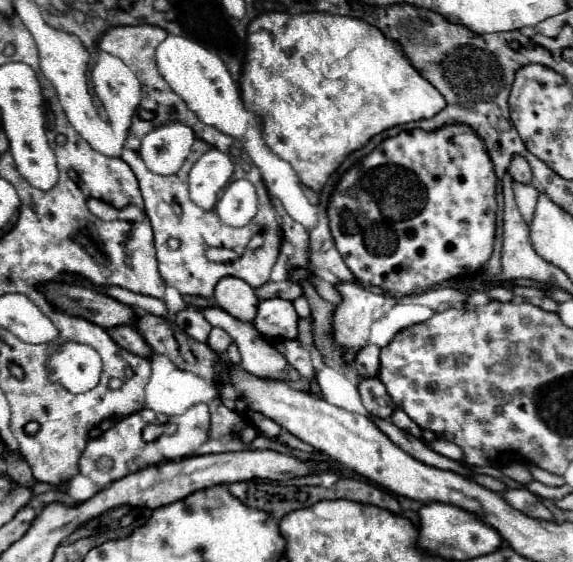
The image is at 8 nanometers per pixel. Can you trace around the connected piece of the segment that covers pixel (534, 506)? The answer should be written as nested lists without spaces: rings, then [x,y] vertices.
[[[521,487],[521,489],[505,489],[503,491],[503,499],[515,507],[517,511],[529,515],[529,517],[537,517],[537,519],[547,519],[551,521],[553,515],[551,511],[541,503],[541,499],[537,495],[533,495],[529,489]]]

